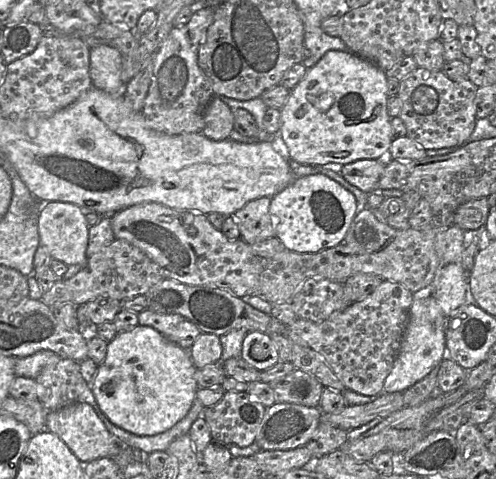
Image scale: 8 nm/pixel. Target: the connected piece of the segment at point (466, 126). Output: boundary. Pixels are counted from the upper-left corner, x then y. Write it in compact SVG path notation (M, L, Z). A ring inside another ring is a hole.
M417 67L400 81L398 91L401 101L399 117L406 127L406 136L425 150L448 148L463 143L475 128L477 88L468 78L452 80L442 71Z

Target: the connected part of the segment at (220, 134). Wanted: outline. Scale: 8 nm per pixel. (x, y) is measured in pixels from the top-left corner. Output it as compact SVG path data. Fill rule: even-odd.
M213 97L204 112L202 134L214 141L229 138L233 127L232 110L219 98Z

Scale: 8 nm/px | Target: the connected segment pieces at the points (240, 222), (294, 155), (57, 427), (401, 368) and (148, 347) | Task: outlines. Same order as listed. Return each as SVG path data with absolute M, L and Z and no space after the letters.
M269 197L251 200L233 214L240 238L247 244L275 237L269 212L270 200Z
M350 51L326 52L307 70L280 110L278 135L288 149L290 160L323 166L385 159L394 139L387 106L387 79L385 71Z
M75 402L49 411L46 416L46 429L58 435L82 463L98 458L115 457L121 450L121 444L125 444L106 429L94 409L84 402Z
M432 285L413 293L413 302L400 349L391 372L384 381L385 393L404 392L439 366L446 357L446 324L447 317L433 297Z
M137 325L130 331L117 333L114 338L110 342L108 342L106 357L104 361L102 361L101 364L98 365L95 378L90 389L101 411L112 424L135 435L154 436L171 429L189 412L194 399L196 398L196 391L198 389L195 379L195 370L196 367L193 365L187 350L184 350L183 348L168 340L156 329L149 326Z

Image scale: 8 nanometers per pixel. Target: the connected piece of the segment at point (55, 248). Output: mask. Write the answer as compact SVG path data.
M40 202L37 223L40 245L47 248L52 259L59 260L67 266L84 264L87 260L89 228L85 214L76 205L67 202Z

